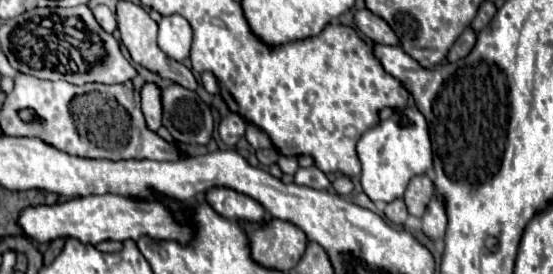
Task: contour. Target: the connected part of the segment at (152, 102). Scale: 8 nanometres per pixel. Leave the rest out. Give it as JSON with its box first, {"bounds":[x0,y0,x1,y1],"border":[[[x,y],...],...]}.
{"bounds":[141,84,161,132],"border":[[[145,84],[141,90],[143,100],[143,116],[147,122],[147,128],[151,132],[157,132],[161,128],[161,92],[155,84]]]}

